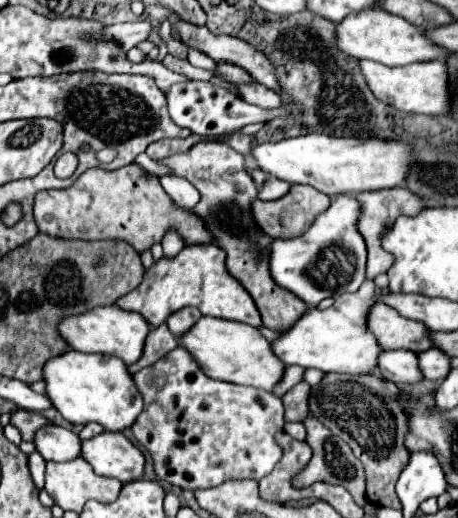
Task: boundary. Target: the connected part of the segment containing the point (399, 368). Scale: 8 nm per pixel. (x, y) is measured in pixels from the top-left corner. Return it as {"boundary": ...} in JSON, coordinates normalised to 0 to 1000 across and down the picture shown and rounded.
{"boundary":[[[836,676],[828,683],[828,718],[871,749],[924,734],[924,722],[910,710],[910,683],[889,676]]]}

